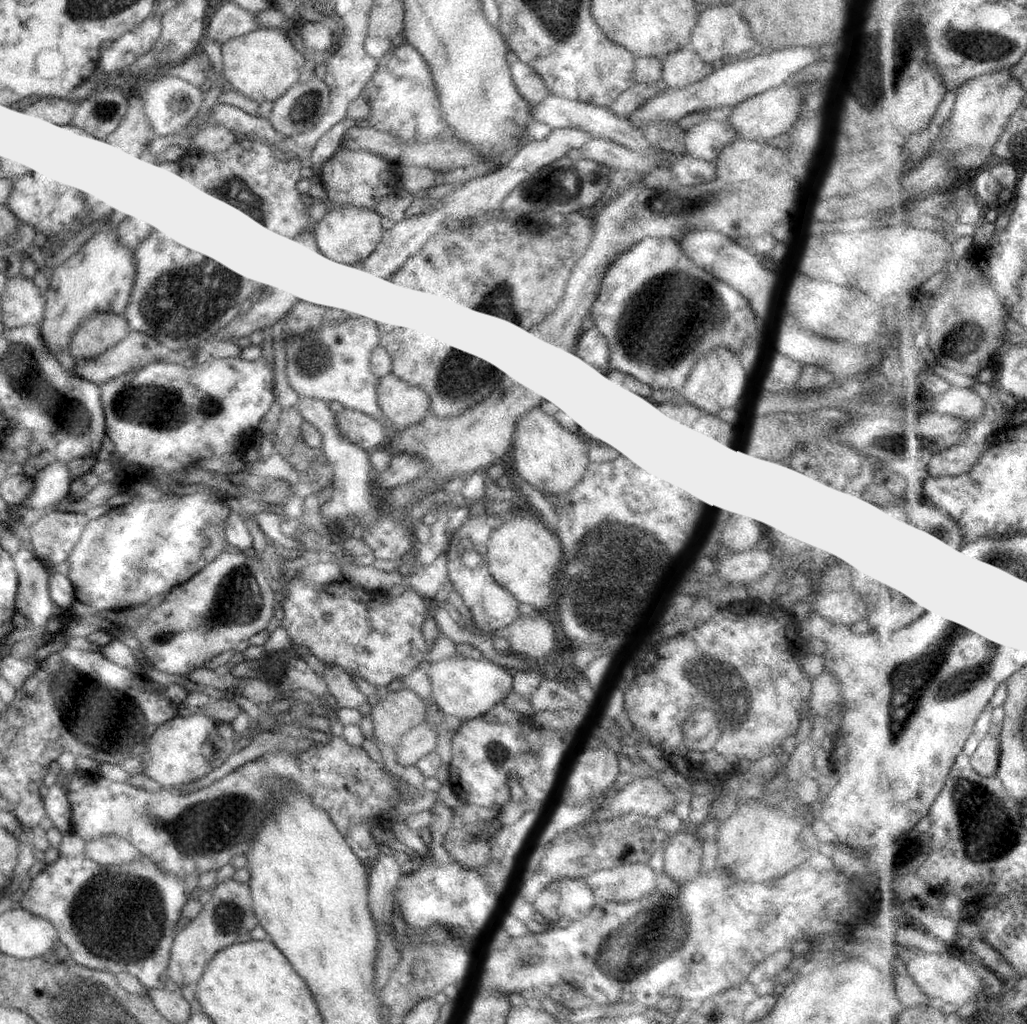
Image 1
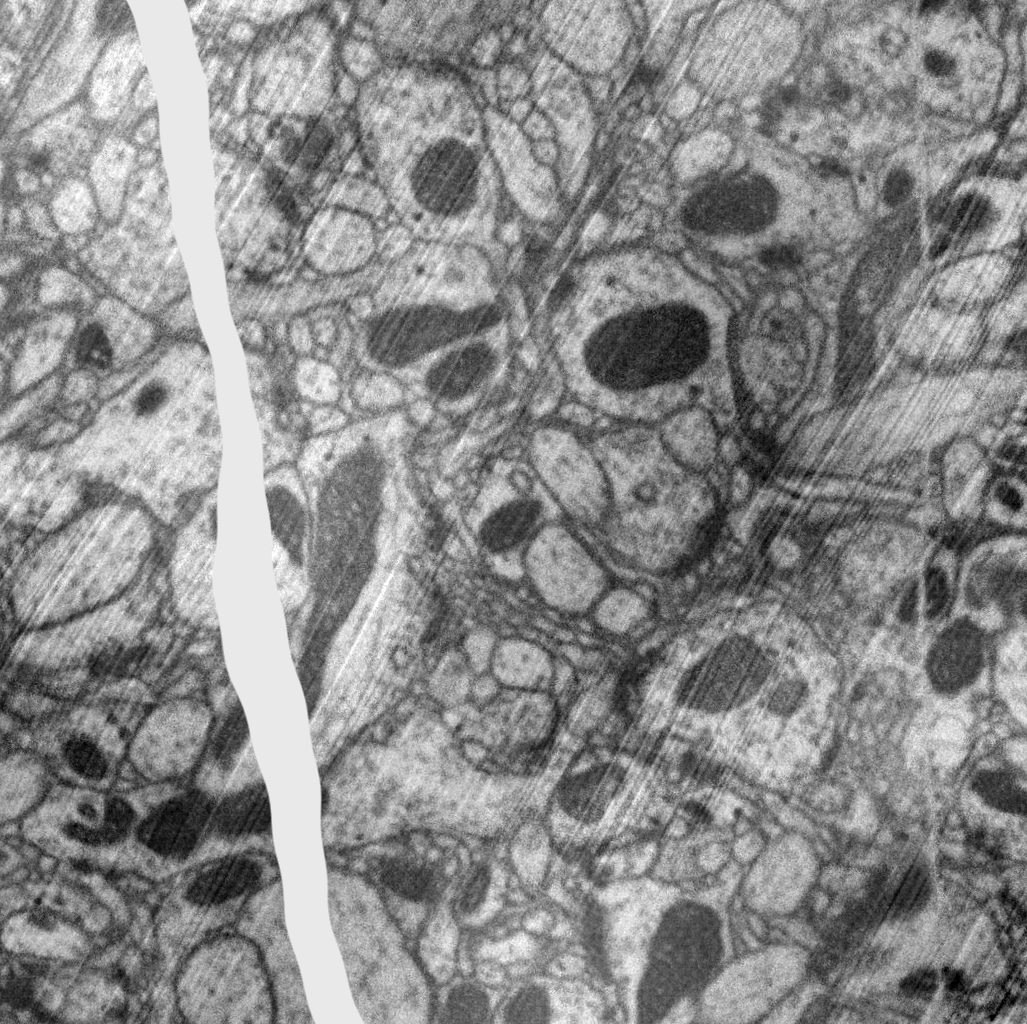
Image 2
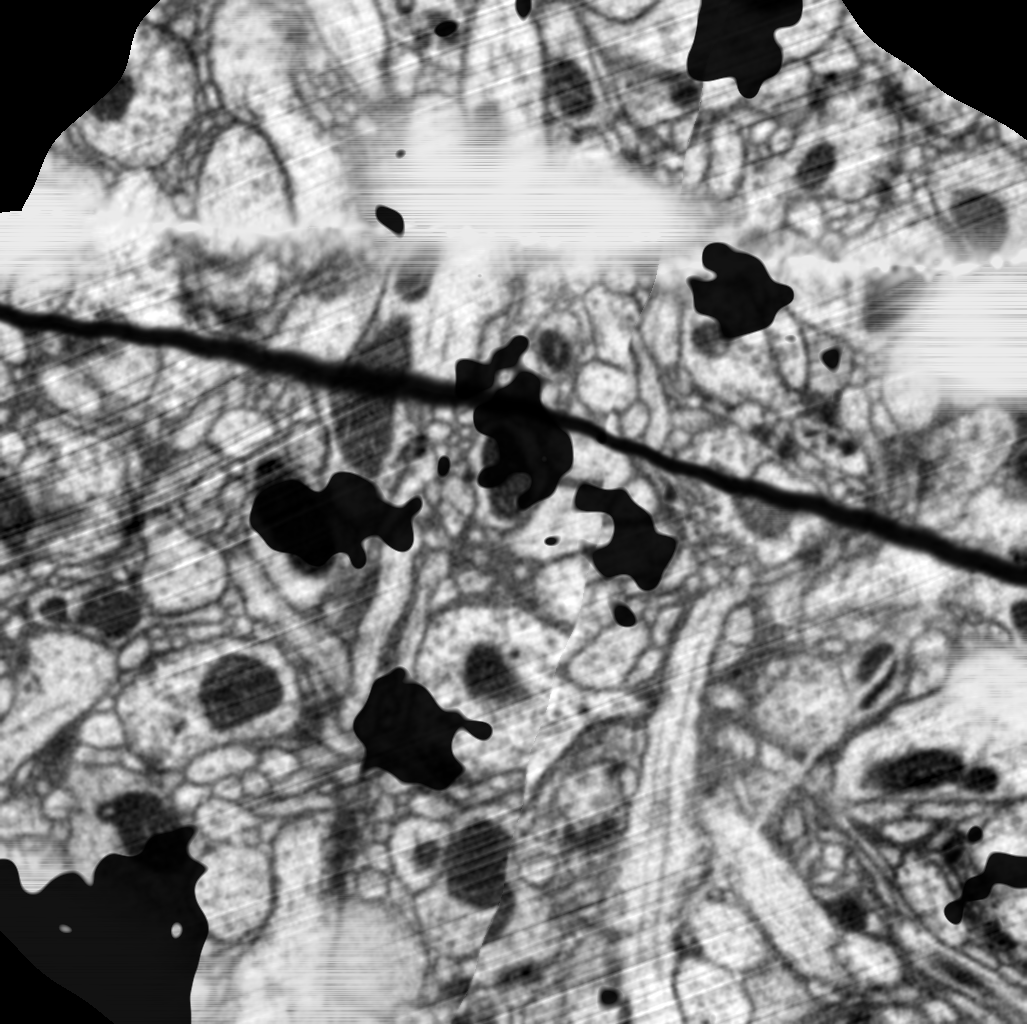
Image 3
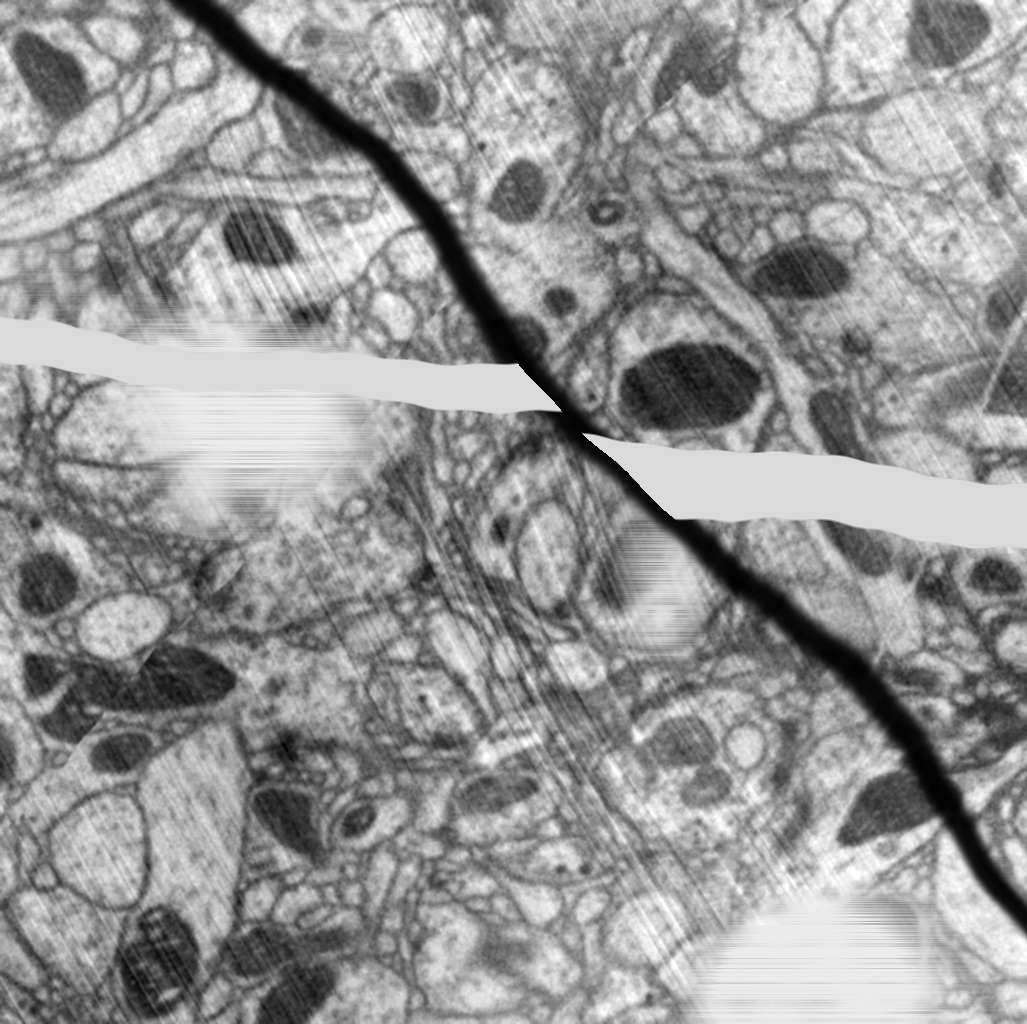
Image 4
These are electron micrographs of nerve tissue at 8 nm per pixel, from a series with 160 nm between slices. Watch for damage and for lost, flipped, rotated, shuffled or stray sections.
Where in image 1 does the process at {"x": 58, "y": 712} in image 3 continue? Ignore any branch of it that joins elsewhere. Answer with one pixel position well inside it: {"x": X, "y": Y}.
{"x": 263, "y": 65}

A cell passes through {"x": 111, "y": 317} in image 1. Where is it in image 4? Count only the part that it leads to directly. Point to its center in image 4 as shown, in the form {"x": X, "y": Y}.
{"x": 232, "y": 148}

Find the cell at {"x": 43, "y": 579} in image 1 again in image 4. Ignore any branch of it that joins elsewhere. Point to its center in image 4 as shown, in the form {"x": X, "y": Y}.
{"x": 37, "y": 373}

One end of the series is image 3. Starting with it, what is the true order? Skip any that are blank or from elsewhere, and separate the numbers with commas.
3, 2, 4, 1

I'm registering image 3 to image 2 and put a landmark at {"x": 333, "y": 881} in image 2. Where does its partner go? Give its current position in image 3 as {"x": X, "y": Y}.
{"x": 607, "y": 85}

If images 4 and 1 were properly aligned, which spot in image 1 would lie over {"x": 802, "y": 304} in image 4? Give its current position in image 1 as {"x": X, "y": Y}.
{"x": 745, "y": 218}

